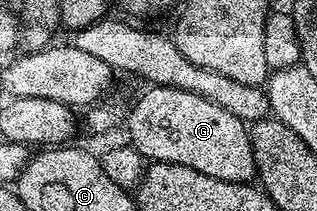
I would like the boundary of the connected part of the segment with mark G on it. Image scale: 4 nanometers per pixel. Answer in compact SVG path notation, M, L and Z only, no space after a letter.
M149 85L148 91L132 106L132 111L127 111L128 138L131 147L149 163L169 162L182 164L202 172L202 176L214 176L214 180L226 180L237 184L248 184L256 178L256 165L254 152L250 148L249 127L226 112L226 108L218 108L218 104L210 104L202 96L194 92L182 92L181 89L169 86Z

